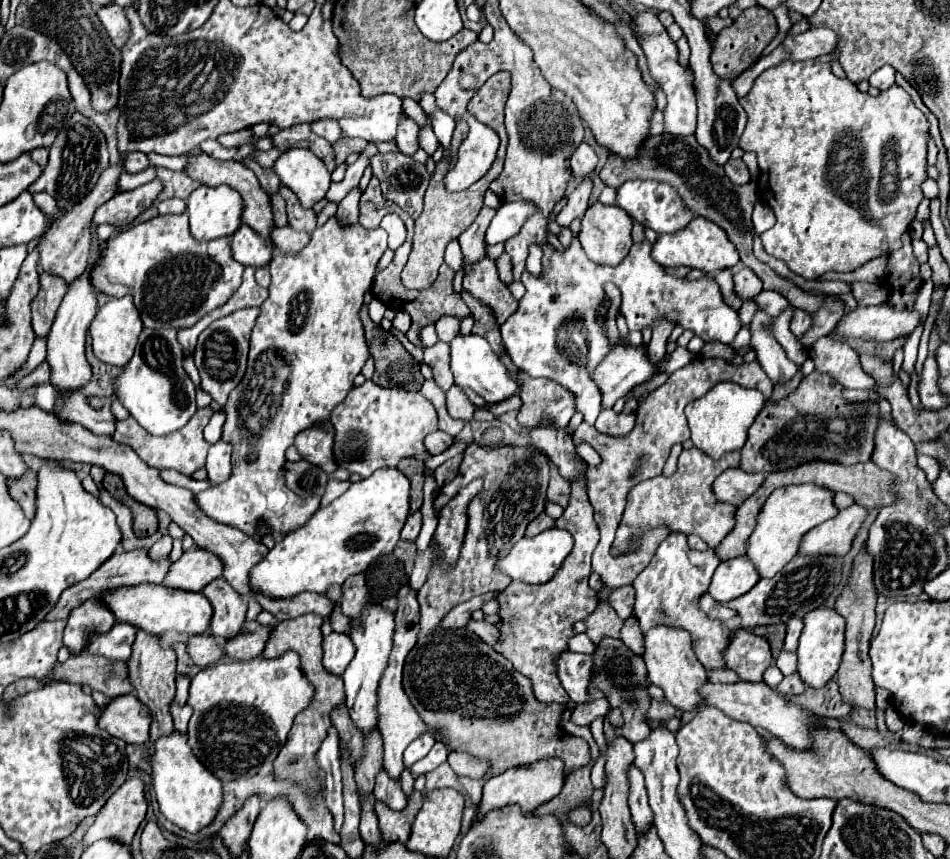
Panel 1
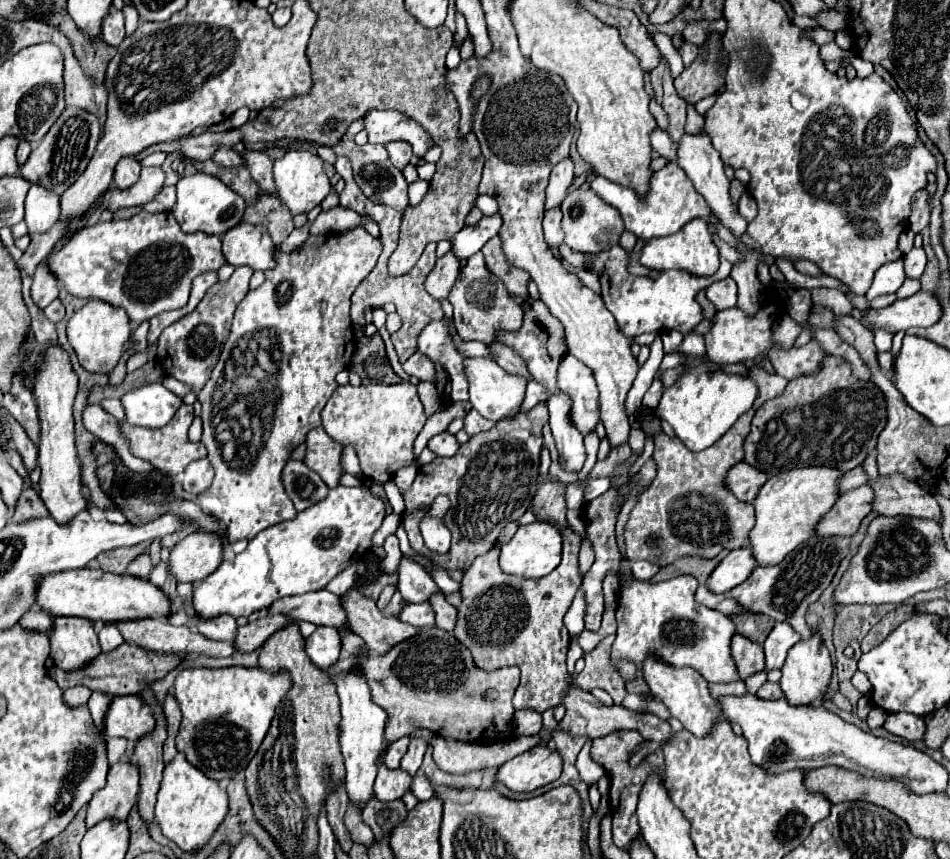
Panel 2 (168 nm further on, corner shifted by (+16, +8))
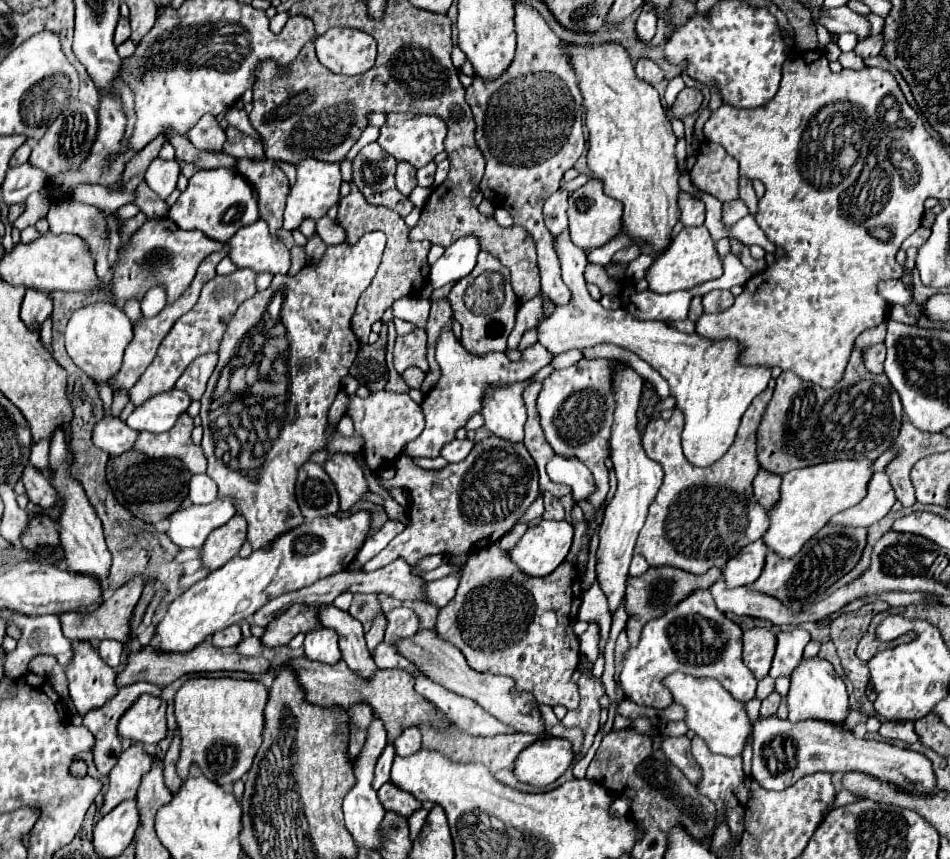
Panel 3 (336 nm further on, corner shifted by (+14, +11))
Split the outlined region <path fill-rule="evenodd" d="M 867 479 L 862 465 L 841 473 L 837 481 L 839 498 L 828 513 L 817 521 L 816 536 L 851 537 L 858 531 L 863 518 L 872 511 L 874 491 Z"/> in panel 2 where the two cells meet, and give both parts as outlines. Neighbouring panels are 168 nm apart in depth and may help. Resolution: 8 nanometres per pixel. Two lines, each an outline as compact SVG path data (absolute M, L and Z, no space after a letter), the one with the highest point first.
M862 465L843 472L839 477L839 481L837 481L839 493L845 494L852 489L859 488L859 486L867 484L867 479L866 472L862 468Z
M868 483L840 494L828 513L817 521L815 535L851 537L858 531L863 518L872 511L872 499L874 491Z

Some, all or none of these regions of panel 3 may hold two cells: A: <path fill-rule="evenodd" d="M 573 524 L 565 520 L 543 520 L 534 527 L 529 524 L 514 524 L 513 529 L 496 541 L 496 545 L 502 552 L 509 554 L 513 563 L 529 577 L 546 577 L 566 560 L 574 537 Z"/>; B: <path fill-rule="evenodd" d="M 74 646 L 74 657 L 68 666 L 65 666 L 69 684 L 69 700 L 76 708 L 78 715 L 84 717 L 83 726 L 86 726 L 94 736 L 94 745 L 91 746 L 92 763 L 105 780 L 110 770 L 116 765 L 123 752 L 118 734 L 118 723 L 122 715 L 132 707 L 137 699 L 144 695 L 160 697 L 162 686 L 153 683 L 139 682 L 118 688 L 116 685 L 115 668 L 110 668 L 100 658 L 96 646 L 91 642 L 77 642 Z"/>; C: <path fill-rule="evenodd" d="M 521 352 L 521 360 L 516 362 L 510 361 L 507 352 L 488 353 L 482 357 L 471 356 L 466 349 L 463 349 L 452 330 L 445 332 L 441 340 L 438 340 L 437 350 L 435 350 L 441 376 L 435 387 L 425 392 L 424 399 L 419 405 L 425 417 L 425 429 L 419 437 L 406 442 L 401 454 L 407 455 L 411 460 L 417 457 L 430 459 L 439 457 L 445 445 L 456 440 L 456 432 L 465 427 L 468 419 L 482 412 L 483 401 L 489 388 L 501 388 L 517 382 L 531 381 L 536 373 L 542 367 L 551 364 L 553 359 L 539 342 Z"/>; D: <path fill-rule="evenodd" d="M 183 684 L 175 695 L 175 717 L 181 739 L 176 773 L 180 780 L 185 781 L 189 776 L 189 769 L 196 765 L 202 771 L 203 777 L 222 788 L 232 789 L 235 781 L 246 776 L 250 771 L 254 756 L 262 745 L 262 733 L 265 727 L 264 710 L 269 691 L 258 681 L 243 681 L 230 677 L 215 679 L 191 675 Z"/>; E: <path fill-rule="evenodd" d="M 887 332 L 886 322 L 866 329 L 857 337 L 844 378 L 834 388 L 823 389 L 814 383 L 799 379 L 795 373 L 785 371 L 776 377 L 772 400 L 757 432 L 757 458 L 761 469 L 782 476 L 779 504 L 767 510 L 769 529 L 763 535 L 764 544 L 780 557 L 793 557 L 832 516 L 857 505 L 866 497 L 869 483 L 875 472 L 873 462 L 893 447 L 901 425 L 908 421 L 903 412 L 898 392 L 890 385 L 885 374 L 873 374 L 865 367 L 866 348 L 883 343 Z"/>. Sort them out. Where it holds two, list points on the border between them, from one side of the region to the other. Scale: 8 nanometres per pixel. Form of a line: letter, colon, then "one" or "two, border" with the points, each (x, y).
A: two, border (529, 526), (519, 540), (509, 553)
B: two, border (119, 688), (116, 695), (107, 703), (100, 708), (89, 711), (84, 717)
C: one
D: one
E: two, border (873, 461), (864, 457), (829, 460), (793, 468), (782, 476)

